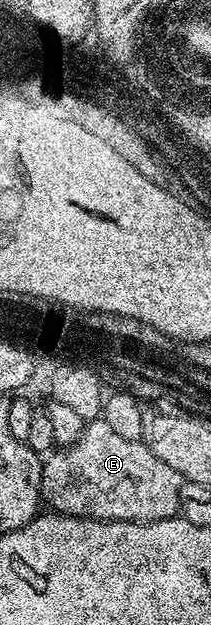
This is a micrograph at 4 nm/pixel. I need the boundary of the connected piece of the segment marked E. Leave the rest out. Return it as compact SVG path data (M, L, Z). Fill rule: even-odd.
M100 416L87 421L82 427L81 436L74 441L71 446L64 446L55 449L43 461L42 464L42 489L41 497L44 499L51 511L59 514L71 514L77 518L100 518L104 522L155 522L156 520L164 520L165 518L175 517L182 509L182 483L183 479L180 472L176 472L176 468L164 464L164 460L160 460L160 456L156 456L156 452L152 452L147 448L145 442L137 442L136 440L127 440L124 436L119 436L114 429L109 426Z

